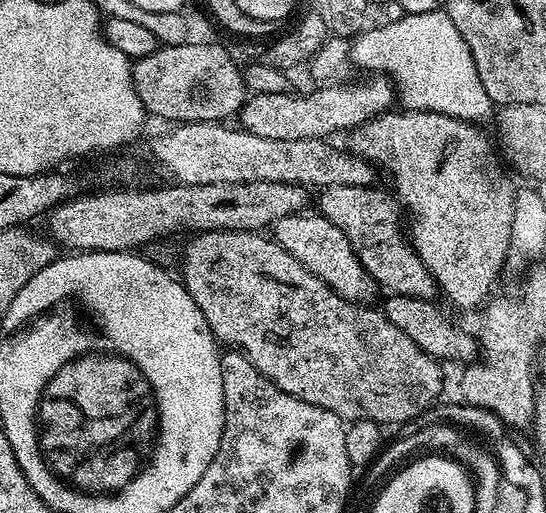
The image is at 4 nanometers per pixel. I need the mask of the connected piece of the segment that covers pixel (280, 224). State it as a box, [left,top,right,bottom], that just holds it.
[273,213,377,303]

